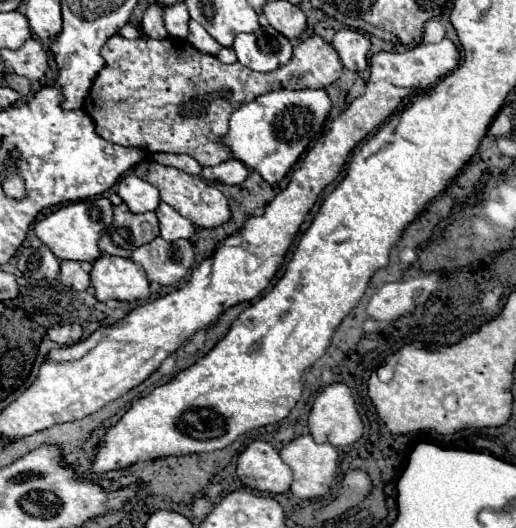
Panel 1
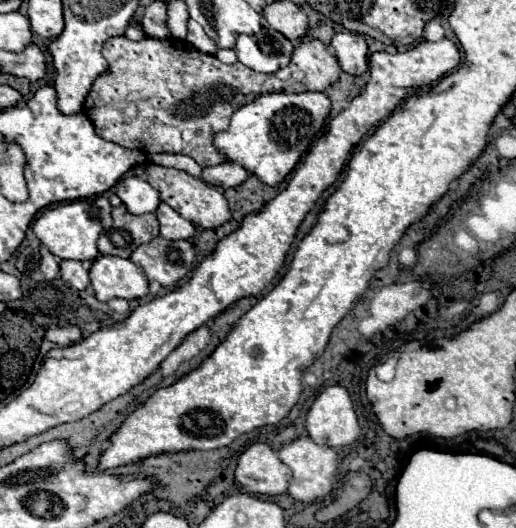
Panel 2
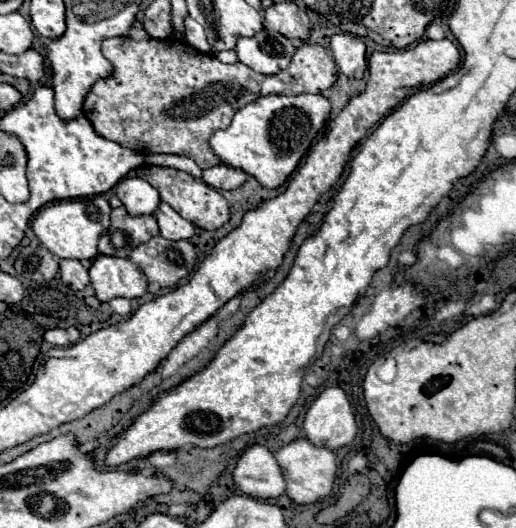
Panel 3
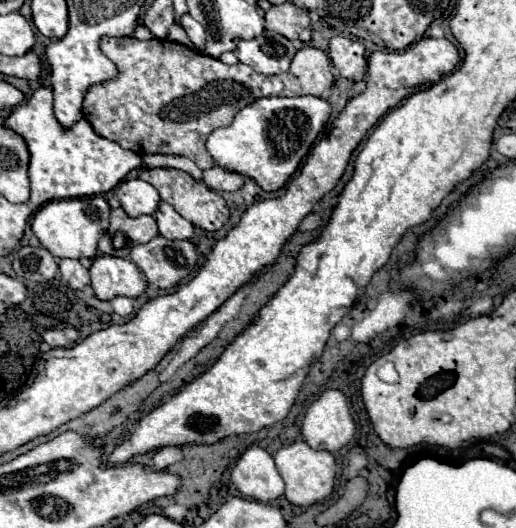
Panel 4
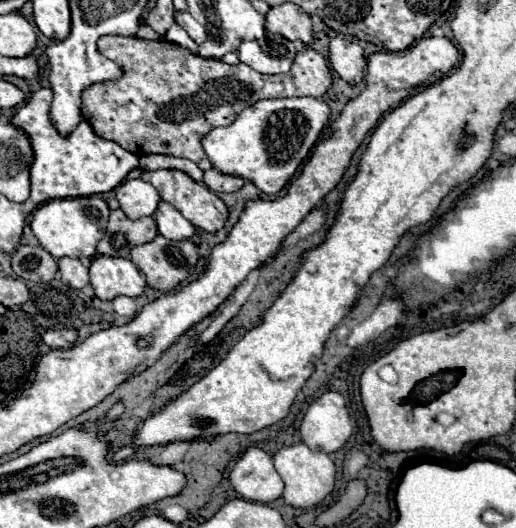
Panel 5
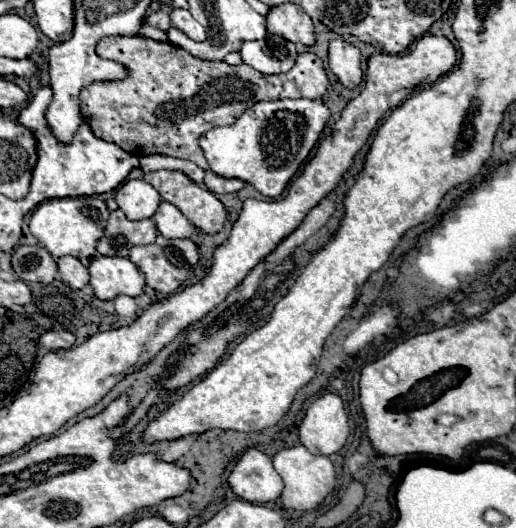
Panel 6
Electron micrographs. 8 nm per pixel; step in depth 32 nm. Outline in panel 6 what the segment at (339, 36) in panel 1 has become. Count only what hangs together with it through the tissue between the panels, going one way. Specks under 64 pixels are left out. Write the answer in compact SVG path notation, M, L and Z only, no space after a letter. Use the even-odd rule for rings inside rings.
M336 38L330 42L328 66L346 88L354 88L362 82L362 54L354 44Z

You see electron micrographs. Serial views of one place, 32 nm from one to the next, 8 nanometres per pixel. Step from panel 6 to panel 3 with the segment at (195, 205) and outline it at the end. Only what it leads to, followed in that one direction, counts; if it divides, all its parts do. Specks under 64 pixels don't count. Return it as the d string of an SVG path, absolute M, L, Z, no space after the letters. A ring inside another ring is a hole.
M150 164L136 168L136 174L138 174L138 178L152 184L160 192L160 198L166 204L170 204L176 212L180 212L180 216L184 216L198 228L216 230L230 220L230 210L228 210L226 198L216 188L208 186L200 178L194 178L182 170L176 170L176 168L162 168L162 166L150 166Z

